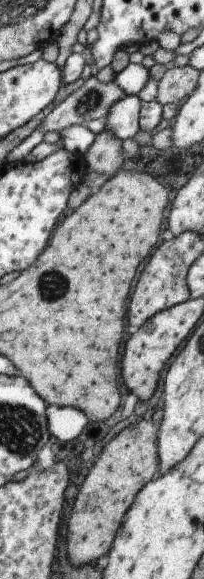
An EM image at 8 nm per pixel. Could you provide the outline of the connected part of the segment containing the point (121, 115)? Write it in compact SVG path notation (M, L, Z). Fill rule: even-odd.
M123 95L117 99L105 113L104 129L120 141L132 138L138 128L140 100L133 95Z

